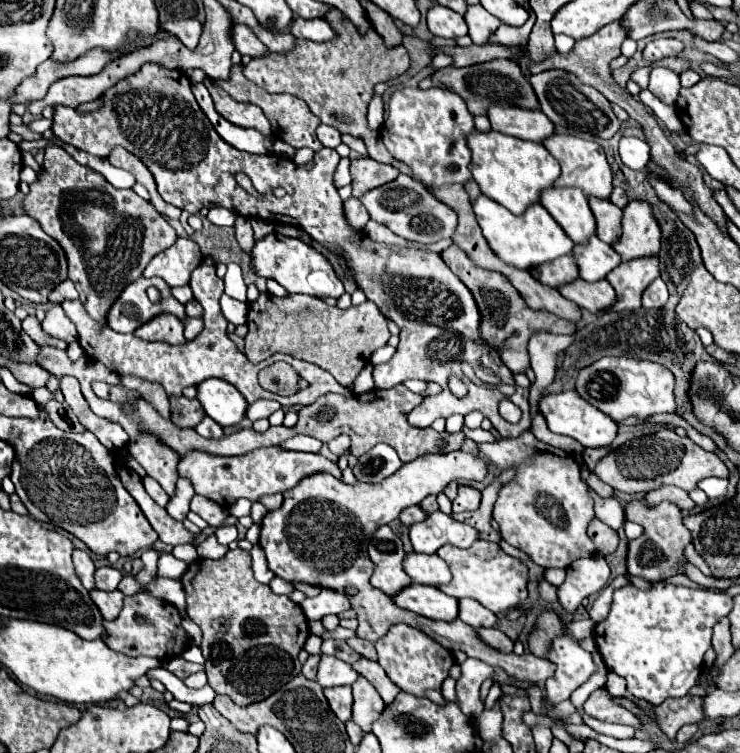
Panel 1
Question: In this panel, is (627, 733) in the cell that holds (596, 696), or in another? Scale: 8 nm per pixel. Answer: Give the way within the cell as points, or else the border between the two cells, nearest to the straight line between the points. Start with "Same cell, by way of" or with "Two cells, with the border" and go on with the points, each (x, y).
Two cells, with the border (584, 712), (587, 715), (590, 715), (591, 717), (598, 719), (599, 721), (607, 722), (610, 724), (623, 724), (626, 726), (631, 726), (635, 730)

